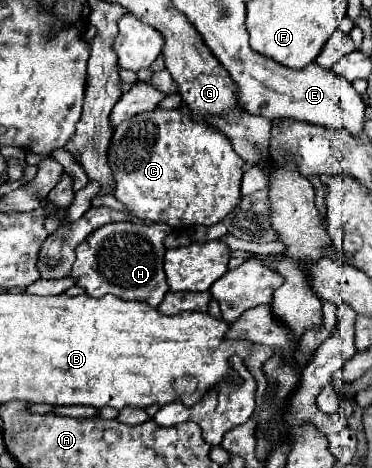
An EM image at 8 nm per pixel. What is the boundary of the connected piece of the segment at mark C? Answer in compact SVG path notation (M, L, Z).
M157 107L153 111L139 113L119 127L115 127L111 145L107 149L109 167L115 179L113 195L139 219L165 223L169 227L187 227L187 225L215 225L227 213L235 209L241 199L241 177L245 171L243 159L233 151L227 137L205 121L193 119L189 113L179 109Z

